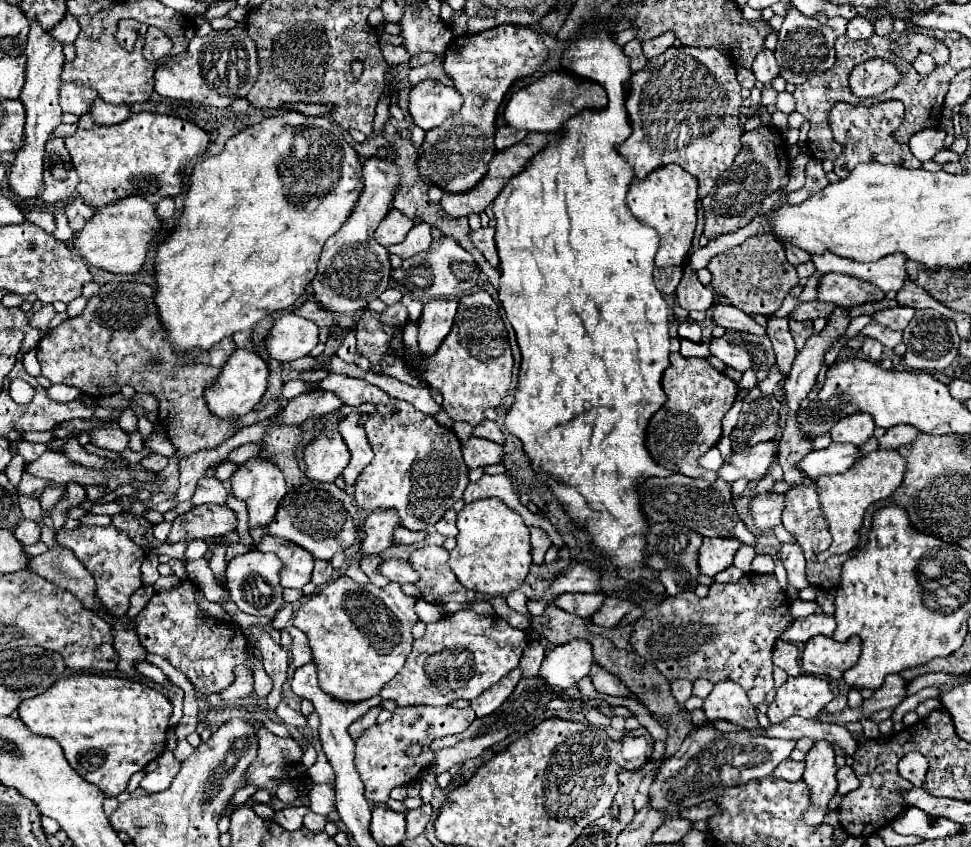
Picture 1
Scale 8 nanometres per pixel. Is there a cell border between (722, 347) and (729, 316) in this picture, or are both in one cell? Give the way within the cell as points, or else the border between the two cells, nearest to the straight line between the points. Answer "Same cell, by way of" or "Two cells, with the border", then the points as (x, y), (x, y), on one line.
Two cells, with the border (728, 331), (743, 331), (746, 333), (750, 332), (751, 334), (756, 334), (757, 336), (764, 336), (766, 333)

